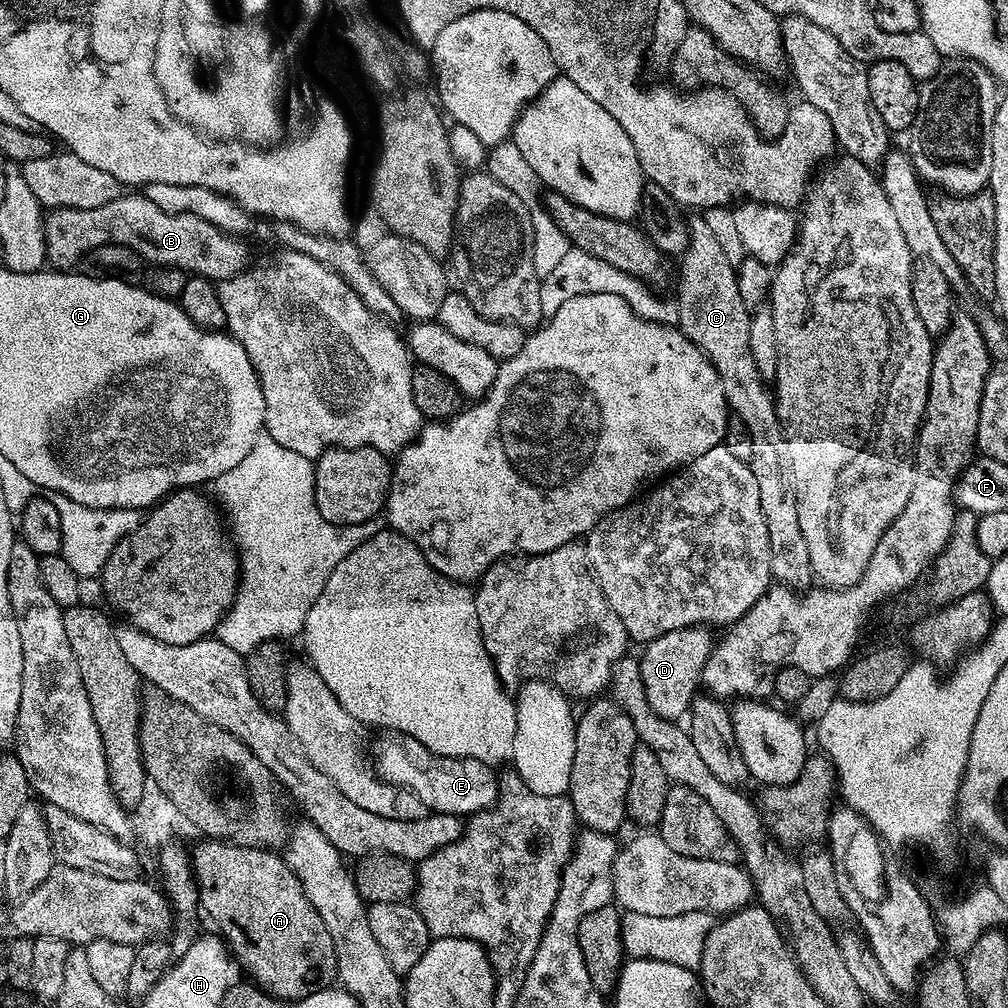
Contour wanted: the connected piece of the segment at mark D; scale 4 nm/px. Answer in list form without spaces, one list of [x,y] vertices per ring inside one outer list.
[[[704,626],[679,628],[643,645],[644,653],[638,656],[640,674],[646,702],[650,702],[650,710],[654,710],[654,714],[667,720],[679,721],[689,711],[692,697],[701,683],[700,675],[714,647],[714,636],[708,632],[711,631]]]

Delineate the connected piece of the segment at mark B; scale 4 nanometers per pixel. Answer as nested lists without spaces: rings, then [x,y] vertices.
[[[121,194],[112,202],[89,210],[55,208],[45,215],[44,244],[47,263],[58,270],[73,269],[90,250],[104,245],[126,245],[145,263],[177,268],[214,282],[228,280],[250,264],[246,243],[218,230],[213,223],[189,212],[170,213],[159,209],[146,194]]]

